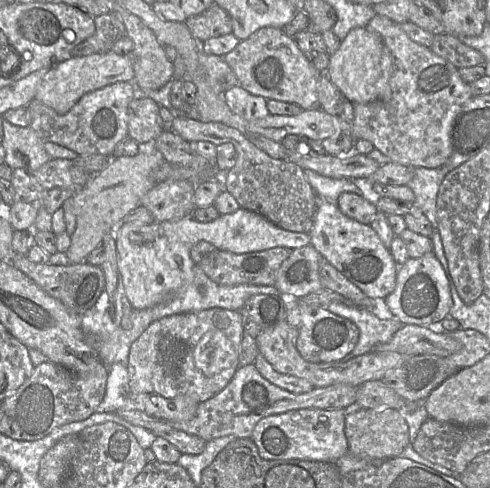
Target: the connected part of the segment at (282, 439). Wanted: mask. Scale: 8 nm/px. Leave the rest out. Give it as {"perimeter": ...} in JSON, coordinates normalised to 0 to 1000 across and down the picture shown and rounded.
{"perimeter":[[[618,836],[535,857],[518,875],[514,902],[527,916],[531,934],[541,943],[612,941],[686,949],[688,941],[710,926],[704,893],[704,838],[663,840]]]}

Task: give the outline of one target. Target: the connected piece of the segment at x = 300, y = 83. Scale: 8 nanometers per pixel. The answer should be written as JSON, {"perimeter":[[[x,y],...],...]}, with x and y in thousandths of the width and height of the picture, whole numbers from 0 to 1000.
{"perimeter":[[[537,55],[516,68],[465,111],[457,123],[482,154],[488,176],[508,191],[543,205],[602,211],[620,225],[651,223],[647,174],[653,150],[610,100],[600,76],[586,74],[576,59]]]}

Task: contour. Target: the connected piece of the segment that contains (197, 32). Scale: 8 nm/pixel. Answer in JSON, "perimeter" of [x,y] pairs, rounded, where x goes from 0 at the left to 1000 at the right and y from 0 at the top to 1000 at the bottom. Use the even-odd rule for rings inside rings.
{"perimeter":[[[441,6],[410,29],[384,37],[378,49],[404,88],[473,68],[467,29]]]}

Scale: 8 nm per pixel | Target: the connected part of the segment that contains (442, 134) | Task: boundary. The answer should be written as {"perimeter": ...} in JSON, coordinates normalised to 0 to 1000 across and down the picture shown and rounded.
{"perimeter":[[[767,29],[749,57],[778,76],[800,113],[798,197],[794,205],[718,211],[718,281],[757,291],[796,332],[845,344],[900,342],[922,311],[927,246],[963,201],[959,174],[941,162],[924,131],[841,84],[816,49]]]}

